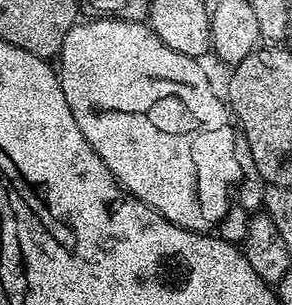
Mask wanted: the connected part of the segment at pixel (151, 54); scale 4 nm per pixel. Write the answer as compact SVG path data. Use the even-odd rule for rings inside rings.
M112 19L78 20L67 31L59 54L59 76L67 107L83 131L83 139L107 163L111 175L128 196L138 197L176 226L210 232L231 207L231 194L240 180L235 160L234 122L226 102L213 94L202 62L171 51L148 24Z

